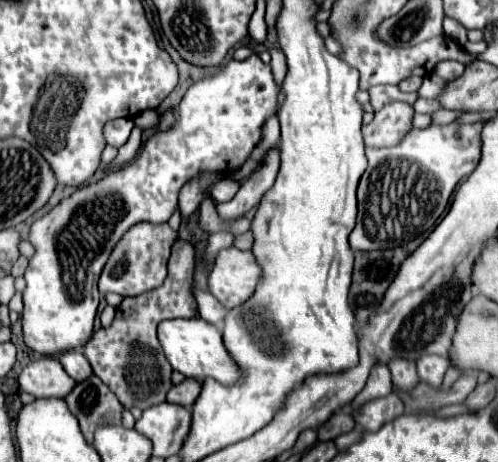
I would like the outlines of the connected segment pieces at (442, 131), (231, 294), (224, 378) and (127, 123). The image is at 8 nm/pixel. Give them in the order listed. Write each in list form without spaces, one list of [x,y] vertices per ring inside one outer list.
[[[431,125],[425,129],[411,129],[395,147],[367,147],[369,167],[359,181],[357,225],[349,237],[353,251],[385,251],[403,247],[425,231],[433,231],[437,219],[447,207],[457,183],[477,167],[481,157],[481,125]]]
[[[237,247],[223,249],[209,277],[209,291],[227,309],[243,305],[253,293],[263,271],[251,251],[239,251]]]
[[[171,319],[171,321],[161,321],[159,323],[159,343],[163,347],[163,353],[167,355],[167,361],[171,363],[171,367],[179,373],[183,373],[185,377],[197,377],[197,379],[205,379],[205,377],[213,377],[221,383],[235,383],[239,377],[239,369],[237,365],[231,361],[227,349],[223,349],[223,341],[221,341],[221,331],[199,319]]]
[[[113,119],[113,121],[109,121],[103,129],[107,145],[113,145],[113,147],[125,145],[131,129],[133,129],[133,119]]]

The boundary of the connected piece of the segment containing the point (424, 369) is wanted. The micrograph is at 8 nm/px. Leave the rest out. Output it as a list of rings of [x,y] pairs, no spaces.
[[[423,355],[417,361],[419,379],[429,383],[431,387],[439,387],[443,383],[443,375],[449,367],[449,359],[441,355]]]

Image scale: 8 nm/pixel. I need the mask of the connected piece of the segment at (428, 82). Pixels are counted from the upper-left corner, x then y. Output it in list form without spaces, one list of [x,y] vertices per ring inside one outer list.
[[[427,75],[425,79],[423,79],[423,85],[421,85],[421,89],[419,89],[419,97],[427,97],[427,99],[435,99],[441,91],[443,91],[443,87],[445,87],[447,83],[445,81],[441,81],[437,75]]]

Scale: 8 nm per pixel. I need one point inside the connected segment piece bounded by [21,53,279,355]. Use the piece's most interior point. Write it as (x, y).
(219, 121)

